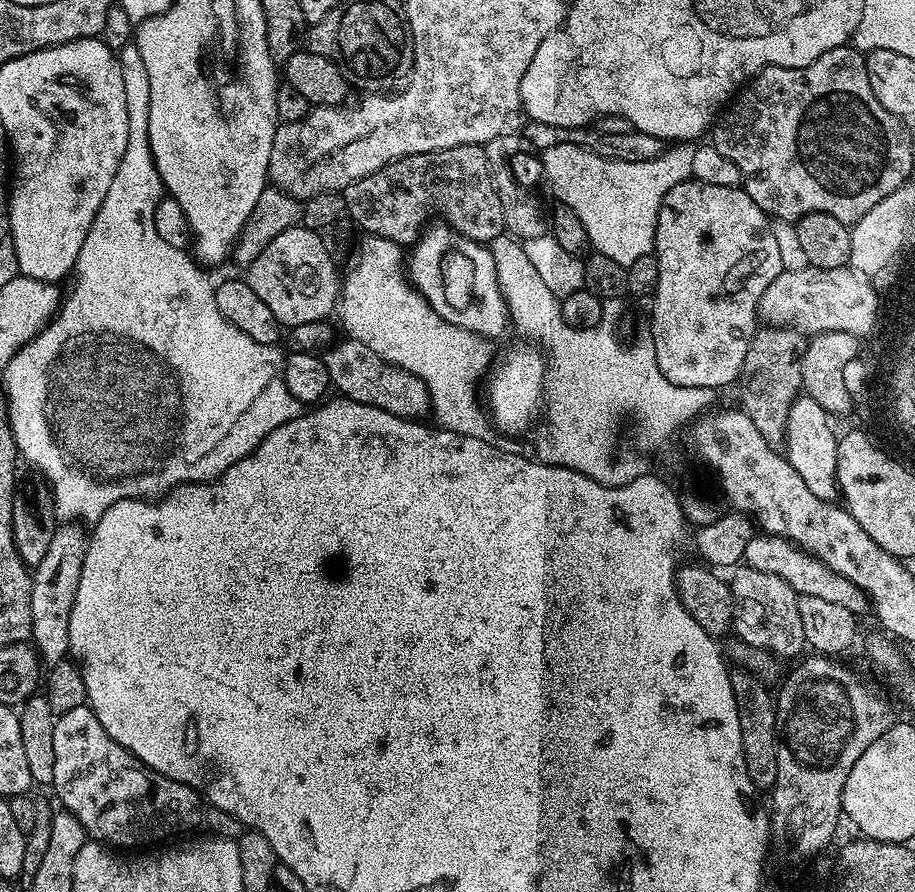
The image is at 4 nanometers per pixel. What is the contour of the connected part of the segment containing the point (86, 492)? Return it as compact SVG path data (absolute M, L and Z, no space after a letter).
M134 78L126 79L126 122L130 122L130 134L126 134L126 150L122 154L122 162L118 162L118 170L114 173L114 182L110 182L110 190L106 190L106 198L102 198L102 206L86 234L86 242L82 242L82 250L78 250L78 258L74 269L76 281L73 282L72 289L66 292L63 297L59 312L53 316L48 325L31 342L26 346L22 346L18 350L18 354L14 354L14 358L10 358L8 367L3 369L2 372L5 392L3 392L3 395L8 402L8 424L12 428L12 437L16 443L19 459L21 461L32 460L33 466L48 479L45 481L47 487L52 490L52 501L56 503L56 515L61 521L83 522L88 526L96 525L98 518L102 518L102 514L106 514L106 510L110 510L110 506L114 506L114 502L122 502L123 500L159 500L167 496L179 484L202 484L216 479L234 462L238 462L242 458L249 456L250 453L255 452L256 447L266 438L266 434L270 434L270 430L290 422L294 417L299 416L302 411L302 406L286 390L286 382L284 381L285 353L283 351L280 353L281 349L275 344L254 342L254 338L242 334L242 330L238 330L238 326L234 326L229 320L222 318L222 310L218 310L218 302L216 301L216 284L213 281L208 281L208 276L204 273L207 271L185 249L175 248L168 245L167 242L162 242L162 238L158 238L158 230L154 230L154 210L156 204L162 199L164 184L161 182L158 170L154 166L154 154L150 150L150 82L148 80L143 78L137 78L137 80L134 80Z

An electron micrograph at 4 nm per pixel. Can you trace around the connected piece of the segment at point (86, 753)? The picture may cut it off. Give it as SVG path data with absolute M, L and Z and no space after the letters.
M87 703L74 710L59 713L56 717L56 725L54 726L54 778L51 787L56 788L56 796L60 799L59 807L63 811L69 812L74 818L78 818L78 822L83 826L85 833L93 841L111 846L116 850L136 850L139 849L136 848L139 844L152 844L155 840L164 840L167 836L176 836L179 832L188 832L191 828L201 827L206 811L206 804L200 793L182 782L174 782L170 778L150 770L144 763L136 759L134 754L130 754L125 748L118 746L118 742L114 742L114 738L110 738L110 734L106 734L106 730L102 730L102 722L98 722L98 718L92 713L92 709L88 707Z

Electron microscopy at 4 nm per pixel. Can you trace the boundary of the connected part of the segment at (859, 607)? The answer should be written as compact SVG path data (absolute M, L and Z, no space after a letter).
M754 534L750 542L746 542L743 563L754 570L766 570L766 574L778 574L782 582L790 582L797 596L813 596L835 602L838 606L846 606L846 610L863 614L869 611L870 601L868 595L861 588L854 586L842 574L830 570L830 566L822 563L817 556L804 552L796 544L792 544L785 536L769 536L767 534Z

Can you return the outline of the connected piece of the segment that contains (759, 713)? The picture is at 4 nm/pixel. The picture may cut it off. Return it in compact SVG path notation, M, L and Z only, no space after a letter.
M739 666L729 671L730 686L734 690L734 702L738 706L738 726L742 726L742 750L746 758L746 770L757 789L768 790L778 778L778 734L776 733L776 701L774 692L754 672Z

